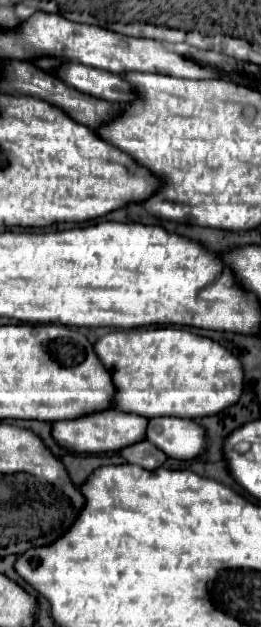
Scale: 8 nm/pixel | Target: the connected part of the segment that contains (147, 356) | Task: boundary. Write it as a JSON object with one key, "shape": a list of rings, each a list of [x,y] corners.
{"shape":[[[157,327],[111,331],[95,343],[117,389],[117,409],[143,417],[207,417],[235,405],[243,393],[243,365],[217,341],[185,329]]]}

